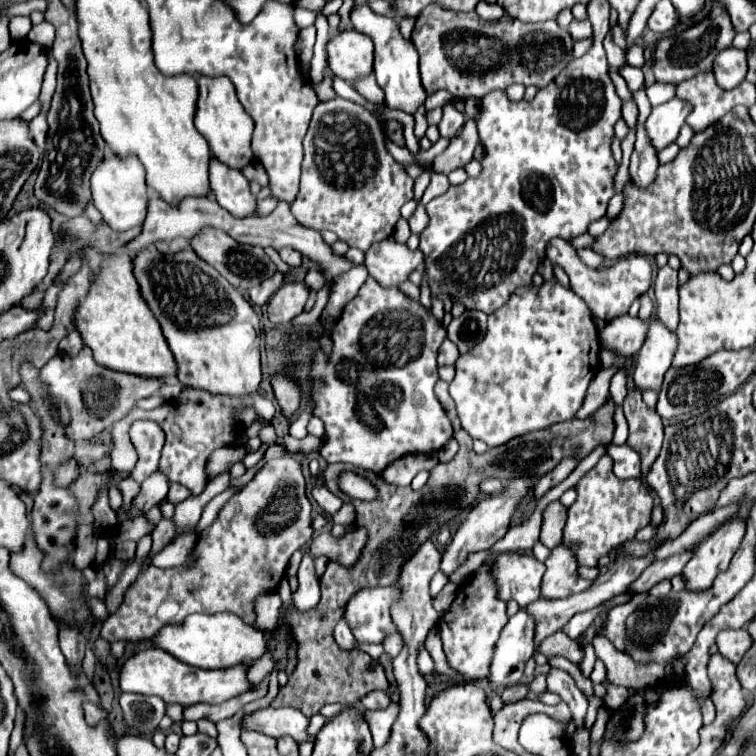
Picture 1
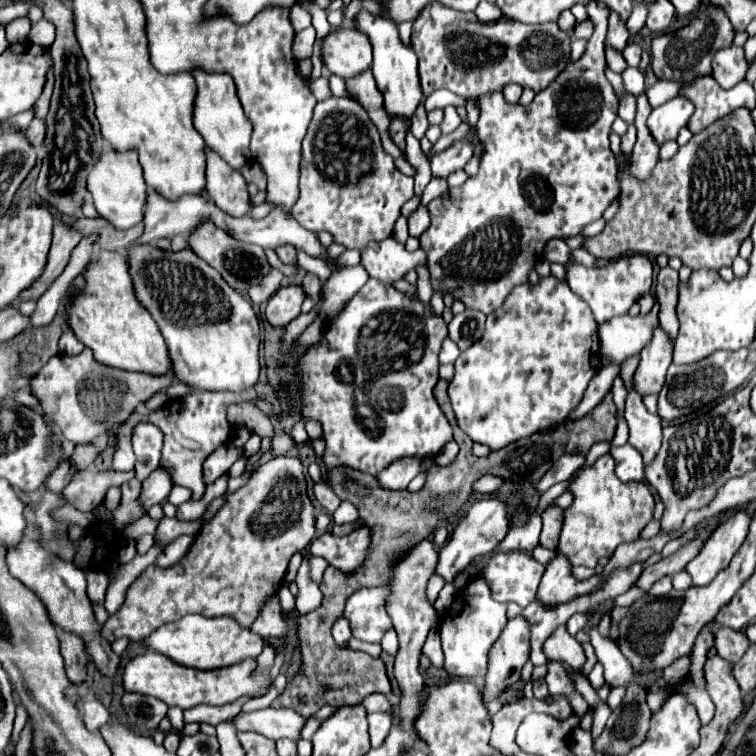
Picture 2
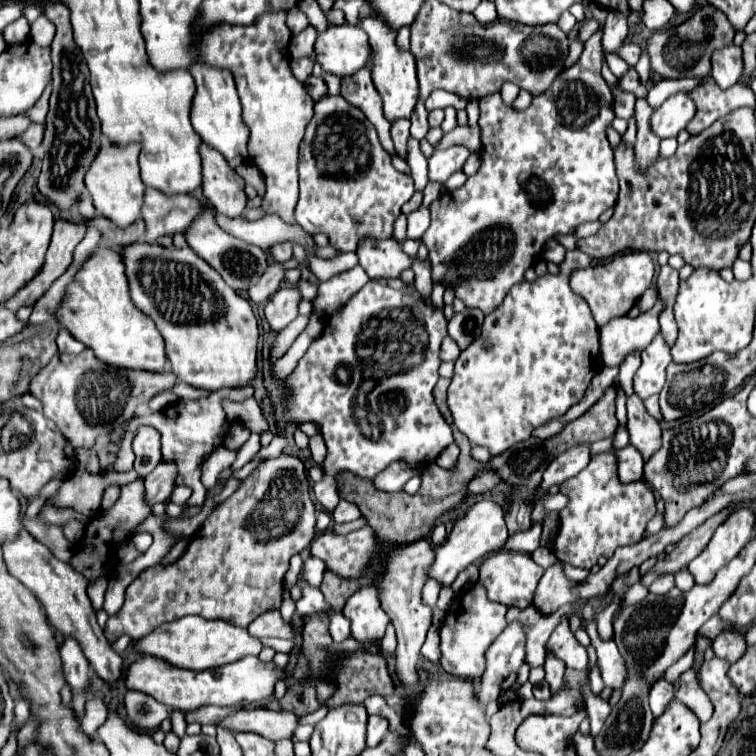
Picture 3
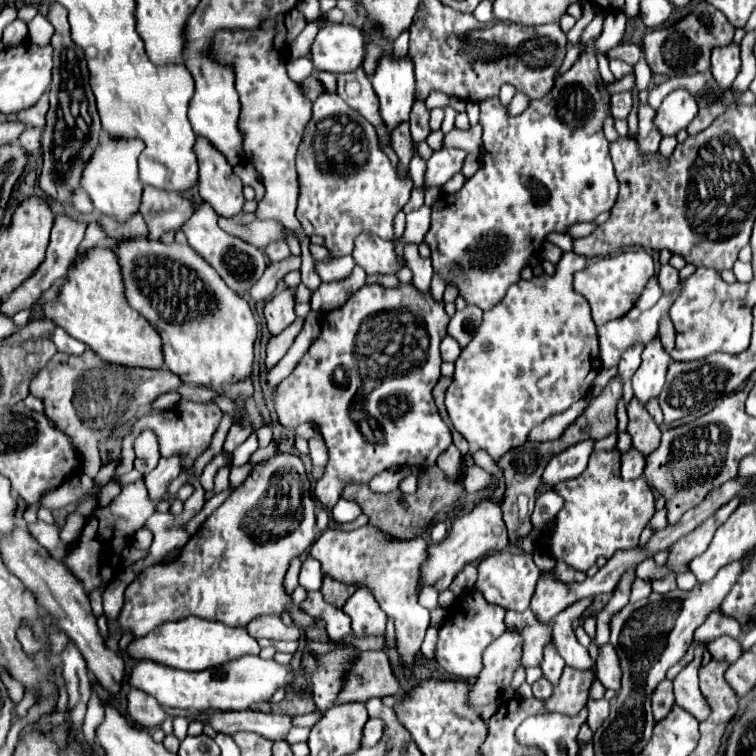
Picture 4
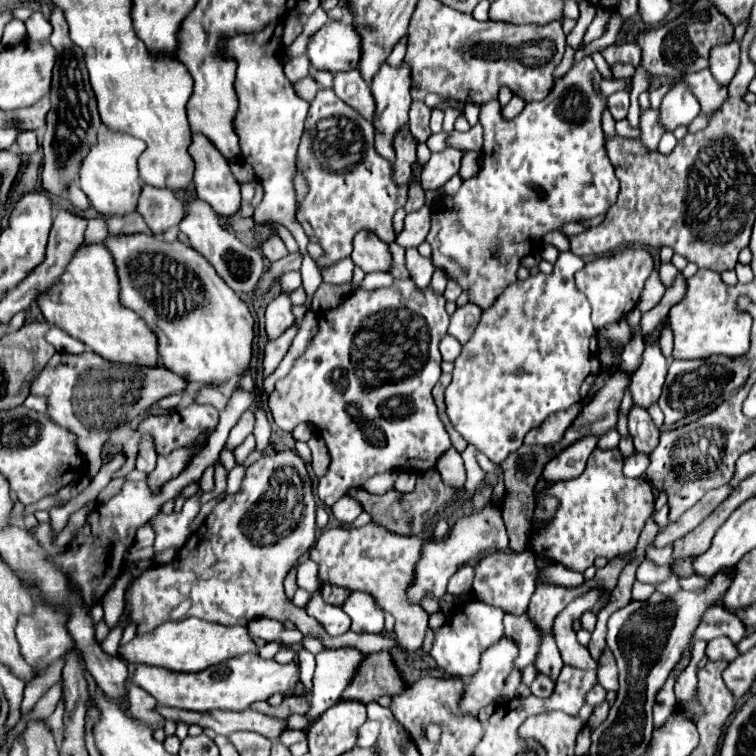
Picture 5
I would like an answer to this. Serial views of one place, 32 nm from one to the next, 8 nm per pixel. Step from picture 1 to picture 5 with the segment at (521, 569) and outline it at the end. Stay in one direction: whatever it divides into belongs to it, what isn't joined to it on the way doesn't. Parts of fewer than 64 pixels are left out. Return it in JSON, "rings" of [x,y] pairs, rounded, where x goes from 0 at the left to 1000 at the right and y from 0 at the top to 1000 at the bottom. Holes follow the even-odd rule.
{"rings":[[[702,728],[689,731],[676,729],[671,733],[669,730],[653,730],[653,733],[640,735],[630,746],[627,783],[635,794],[640,794],[648,802],[659,802],[667,810],[677,810],[677,812],[693,812],[709,780],[709,765],[712,765],[712,749],[706,743],[706,733]]]}

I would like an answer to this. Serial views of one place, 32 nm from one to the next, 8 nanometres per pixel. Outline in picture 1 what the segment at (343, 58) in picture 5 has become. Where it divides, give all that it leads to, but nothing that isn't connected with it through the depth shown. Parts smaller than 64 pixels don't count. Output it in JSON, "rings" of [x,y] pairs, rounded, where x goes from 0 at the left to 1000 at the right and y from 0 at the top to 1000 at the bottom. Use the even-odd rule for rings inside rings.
{"rings":[[[455,40],[439,50],[431,61],[437,93],[460,108],[484,103],[492,98],[495,58],[492,50],[471,40]]]}

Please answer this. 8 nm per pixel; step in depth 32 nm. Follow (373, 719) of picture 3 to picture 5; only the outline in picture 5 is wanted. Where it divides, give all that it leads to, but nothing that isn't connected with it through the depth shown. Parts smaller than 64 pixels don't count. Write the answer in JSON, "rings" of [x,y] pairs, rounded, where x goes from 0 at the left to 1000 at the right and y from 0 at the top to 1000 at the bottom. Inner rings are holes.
{"rings":[[[484,955],[476,966],[474,966],[474,987],[476,989],[489,989],[497,984],[503,971],[503,955]]]}

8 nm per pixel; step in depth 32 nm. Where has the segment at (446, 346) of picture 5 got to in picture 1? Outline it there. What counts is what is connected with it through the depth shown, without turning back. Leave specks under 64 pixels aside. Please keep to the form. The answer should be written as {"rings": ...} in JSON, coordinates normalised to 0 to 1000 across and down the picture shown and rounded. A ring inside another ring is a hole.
{"rings":[[[593,447],[585,452],[585,458],[579,460],[579,484],[601,484],[606,476],[608,466],[603,460],[603,455],[598,455]]]}

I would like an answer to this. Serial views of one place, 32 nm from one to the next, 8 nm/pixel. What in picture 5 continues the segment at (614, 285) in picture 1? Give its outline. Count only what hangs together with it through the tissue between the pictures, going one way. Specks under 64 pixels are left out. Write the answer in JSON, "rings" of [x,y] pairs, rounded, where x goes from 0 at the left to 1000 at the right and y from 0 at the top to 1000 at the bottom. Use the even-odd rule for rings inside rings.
{"rings":[[[828,328],[815,336],[791,339],[791,341],[780,344],[767,360],[762,360],[762,365],[759,365],[762,381],[767,381],[767,386],[775,389],[775,394],[783,405],[786,431],[796,434],[807,426],[820,423],[825,415],[831,415],[841,405],[847,386],[852,381],[852,373],[857,370],[862,357],[865,357],[865,347],[854,328]]]}

